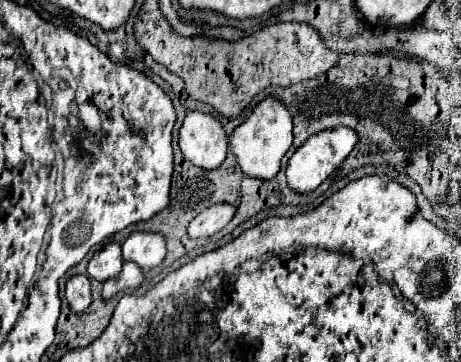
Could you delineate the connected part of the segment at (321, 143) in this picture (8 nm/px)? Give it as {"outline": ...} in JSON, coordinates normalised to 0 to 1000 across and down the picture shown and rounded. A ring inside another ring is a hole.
{"outline":[[[727,351],[714,362],[696,362],[670,378],[631,434],[623,450],[623,511],[644,533],[675,533],[683,528],[761,423],[774,395],[774,367],[757,351]]]}

